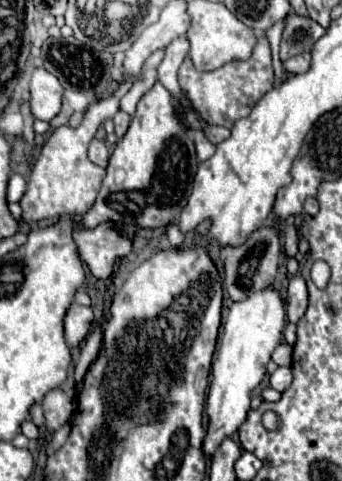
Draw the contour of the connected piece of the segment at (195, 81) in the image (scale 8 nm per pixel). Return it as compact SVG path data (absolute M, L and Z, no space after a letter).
M260 37L258 43L254 45L254 51L252 51L250 59L226 63L226 67L220 67L218 71L198 71L198 69L190 63L190 57L186 57L184 63L180 65L180 71L178 71L178 83L180 83L182 91L188 95L190 103L192 103L192 109L194 109L208 125L232 127L238 119L242 119L242 117L246 117L246 115L250 113L250 107L254 107L254 103L258 103L258 99L262 99L262 95L266 95L266 91L270 91L270 87L272 87L272 83L274 83L270 43L268 43L266 37Z

